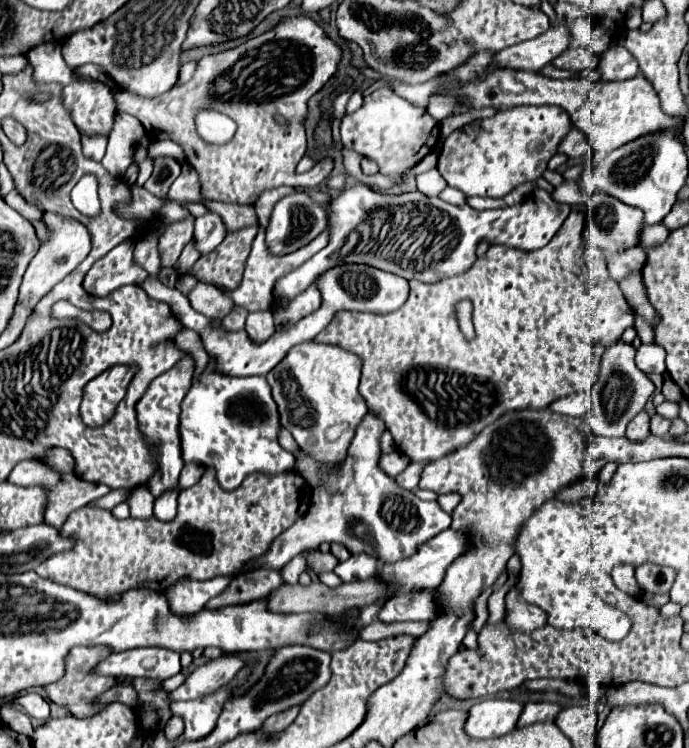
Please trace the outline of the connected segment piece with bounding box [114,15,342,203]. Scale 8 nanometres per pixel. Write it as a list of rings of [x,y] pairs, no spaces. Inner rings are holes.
[[[294,15],[294,17],[282,17],[280,23],[254,37],[248,39],[246,43],[214,53],[214,55],[204,55],[200,59],[200,65],[194,73],[194,77],[170,89],[164,95],[158,97],[140,97],[127,90],[117,89],[114,91],[116,109],[119,113],[126,112],[136,117],[142,123],[150,139],[174,139],[178,141],[184,151],[186,151],[186,161],[196,169],[202,191],[208,191],[208,199],[212,201],[222,201],[222,203],[256,203],[262,191],[274,189],[274,187],[299,187],[314,188],[320,185],[330,171],[334,169],[334,161],[330,163],[316,163],[316,165],[306,173],[297,174],[296,165],[306,153],[306,133],[304,133],[304,115],[306,115],[306,105],[308,99],[318,93],[324,83],[336,73],[338,63],[342,59],[342,49],[326,35],[326,31],[308,15]],[[202,107],[214,107],[226,115],[230,115],[238,129],[232,137],[232,141],[224,145],[210,145],[200,139],[196,133],[194,117]],[[274,115],[284,115],[290,125],[280,127],[274,121]]]

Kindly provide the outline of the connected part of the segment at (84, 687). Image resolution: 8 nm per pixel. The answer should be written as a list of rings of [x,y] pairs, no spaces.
[[[74,647],[72,653],[68,653],[68,663],[66,663],[66,673],[62,679],[58,679],[56,683],[44,687],[46,695],[52,703],[62,705],[70,711],[72,717],[92,717],[96,713],[100,713],[106,705],[98,703],[100,695],[106,693],[112,685],[116,685],[116,677],[104,677],[104,675],[96,675],[94,667],[104,661],[112,651],[108,651],[108,647]]]

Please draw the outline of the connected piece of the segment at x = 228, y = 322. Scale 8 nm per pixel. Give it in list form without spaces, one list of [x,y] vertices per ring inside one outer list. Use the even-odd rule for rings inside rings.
[[[234,307],[234,309],[232,309],[232,313],[230,313],[228,317],[224,317],[224,319],[222,319],[222,325],[224,325],[228,331],[244,329],[246,315],[248,315],[248,311],[244,311],[244,307]]]

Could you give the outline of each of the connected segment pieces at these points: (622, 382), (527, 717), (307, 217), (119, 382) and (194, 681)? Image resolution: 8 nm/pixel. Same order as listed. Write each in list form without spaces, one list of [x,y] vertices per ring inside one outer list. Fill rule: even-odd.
[[[624,341],[614,343],[602,357],[598,381],[596,383],[588,383],[588,381],[586,383],[578,383],[578,387],[576,387],[576,391],[573,394],[554,401],[554,403],[549,405],[548,409],[562,415],[576,417],[576,419],[584,419],[590,425],[594,435],[622,437],[624,431],[626,431],[628,421],[644,409],[646,401],[654,393],[654,383],[648,379],[646,373],[642,373],[634,365],[634,355],[636,355],[636,349],[632,345],[626,345]],[[578,403],[582,403],[586,407],[586,411],[582,415],[576,415]]]
[[[526,703],[524,713],[520,715],[518,727],[538,723],[538,721],[550,721],[560,713],[560,709],[562,707],[558,703]]]
[[[304,191],[290,193],[290,195],[282,197],[272,209],[270,227],[266,231],[266,245],[268,245],[270,253],[274,253],[274,255],[292,253],[296,249],[300,249],[302,245],[308,245],[312,241],[312,237],[320,235],[320,229],[324,229],[326,221],[328,221],[326,209],[322,205],[314,203],[308,193],[304,193]]]
[[[116,365],[112,367],[112,371],[104,371],[86,385],[84,401],[80,407],[86,425],[100,427],[114,415],[114,409],[126,395],[128,383],[132,381],[134,373],[136,369],[128,365]]]
[[[220,655],[216,659],[210,659],[206,665],[194,669],[186,681],[172,691],[172,699],[198,699],[202,695],[210,695],[216,689],[224,687],[240,669],[244,667],[244,661],[238,655]]]

